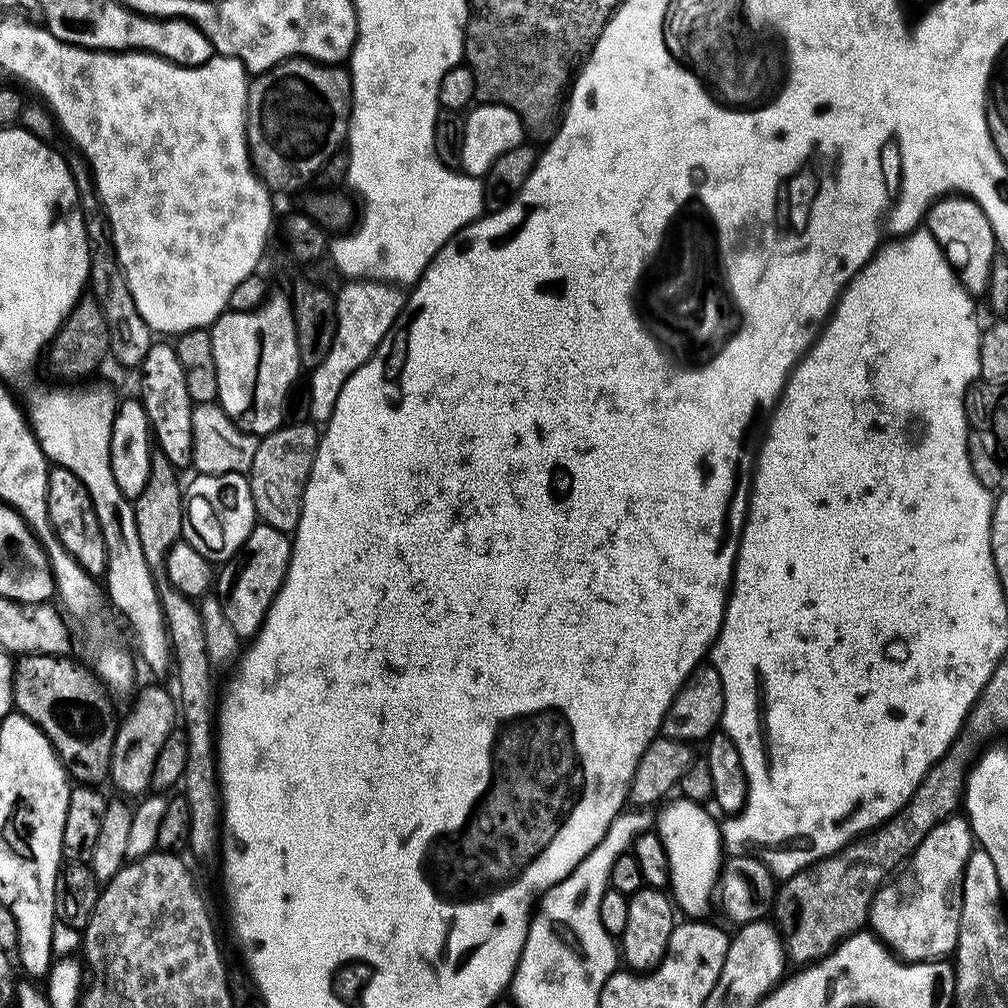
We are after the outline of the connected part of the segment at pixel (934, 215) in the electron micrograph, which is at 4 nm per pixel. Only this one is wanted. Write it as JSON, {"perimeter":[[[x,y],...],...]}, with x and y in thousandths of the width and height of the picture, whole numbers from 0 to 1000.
{"perimeter":[[[941,192],[926,200],[919,215],[920,229],[933,242],[940,262],[948,269],[952,283],[965,296],[972,296],[979,291],[982,280],[982,264],[990,253],[988,233],[974,208],[961,194]]]}

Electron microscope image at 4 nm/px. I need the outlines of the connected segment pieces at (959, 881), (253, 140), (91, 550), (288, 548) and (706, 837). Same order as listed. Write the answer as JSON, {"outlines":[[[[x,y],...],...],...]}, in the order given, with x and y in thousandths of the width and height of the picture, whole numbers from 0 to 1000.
{"outlines":[[[[925,829],[921,837],[914,837],[917,841],[910,839],[900,854],[901,862],[890,871],[889,877],[874,880],[865,890],[865,896],[869,898],[869,918],[864,924],[898,953],[929,954],[939,949],[937,948],[939,944],[941,947],[948,943],[952,931],[952,904],[956,898],[956,864],[952,861],[952,853],[960,852],[956,849],[956,837],[944,837],[944,833],[933,833],[933,829]]],[[[291,58],[282,60],[278,63],[273,63],[265,71],[259,71],[247,82],[246,85],[246,155],[250,158],[250,166],[253,167],[255,175],[258,176],[267,191],[274,190],[294,190],[297,187],[302,187],[321,166],[325,163],[325,158],[333,150],[342,146],[345,137],[345,123],[349,120],[349,76],[346,68],[332,63],[315,63],[312,60],[301,58]]],[[[59,462],[53,463],[48,470],[48,516],[63,545],[87,566],[88,571],[98,572],[98,567],[100,570],[106,564],[107,543],[103,541],[103,531],[93,510],[89,490],[72,468]]],[[[261,518],[255,519],[250,529],[244,534],[244,538],[238,543],[237,548],[229,557],[221,561],[222,568],[217,568],[218,592],[217,598],[221,600],[224,616],[232,623],[232,629],[237,633],[250,633],[257,627],[276,585],[282,580],[282,572],[286,570],[286,560],[290,556],[290,536],[287,529],[277,528],[272,522]]],[[[672,792],[655,813],[650,814],[650,824],[655,824],[655,833],[659,836],[659,845],[663,848],[663,869],[667,872],[667,881],[671,884],[669,893],[683,905],[694,905],[702,897],[702,888],[707,888],[715,866],[716,821],[706,814],[697,797]]]]}

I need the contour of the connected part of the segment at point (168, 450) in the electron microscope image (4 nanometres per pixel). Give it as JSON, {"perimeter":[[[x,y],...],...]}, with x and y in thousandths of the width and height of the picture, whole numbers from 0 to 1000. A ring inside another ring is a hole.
{"perimeter":[[[152,340],[149,351],[145,351],[137,366],[139,372],[139,390],[137,396],[142,401],[147,419],[151,426],[154,443],[158,451],[164,452],[171,463],[185,465],[190,458],[190,407],[188,391],[185,391],[185,375],[181,372],[181,363],[177,351],[170,340]]]}

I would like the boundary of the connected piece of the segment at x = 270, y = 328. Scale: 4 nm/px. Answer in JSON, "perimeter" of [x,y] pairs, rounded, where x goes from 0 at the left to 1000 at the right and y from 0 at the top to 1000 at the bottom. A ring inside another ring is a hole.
{"perimeter":[[[270,292],[251,310],[224,308],[215,315],[213,321],[209,322],[208,328],[212,339],[212,363],[216,363],[214,397],[218,406],[241,429],[248,429],[255,435],[267,433],[283,420],[284,402],[292,385],[290,380],[293,379],[294,372],[299,372],[300,369],[296,355],[296,339],[289,297],[285,293]]]}

